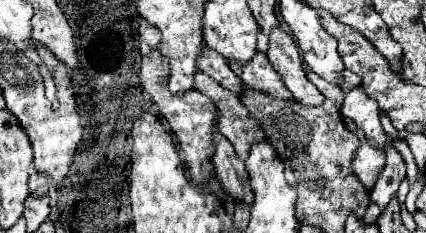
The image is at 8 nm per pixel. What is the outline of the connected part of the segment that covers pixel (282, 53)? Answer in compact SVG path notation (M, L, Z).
M274 28L270 32L268 60L282 78L284 86L294 94L300 104L320 106L324 102L320 90L306 78L306 70L302 66L302 56L296 42L282 28Z

